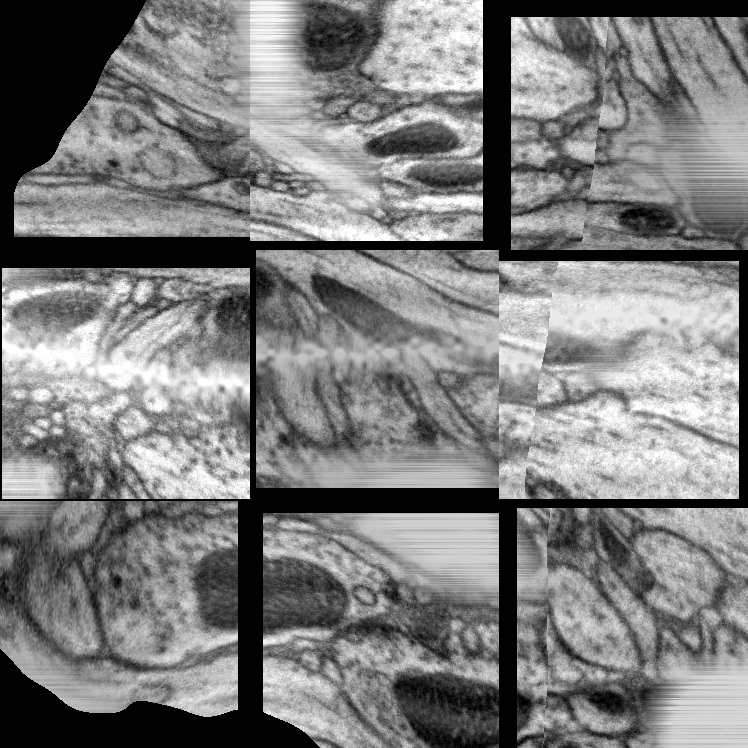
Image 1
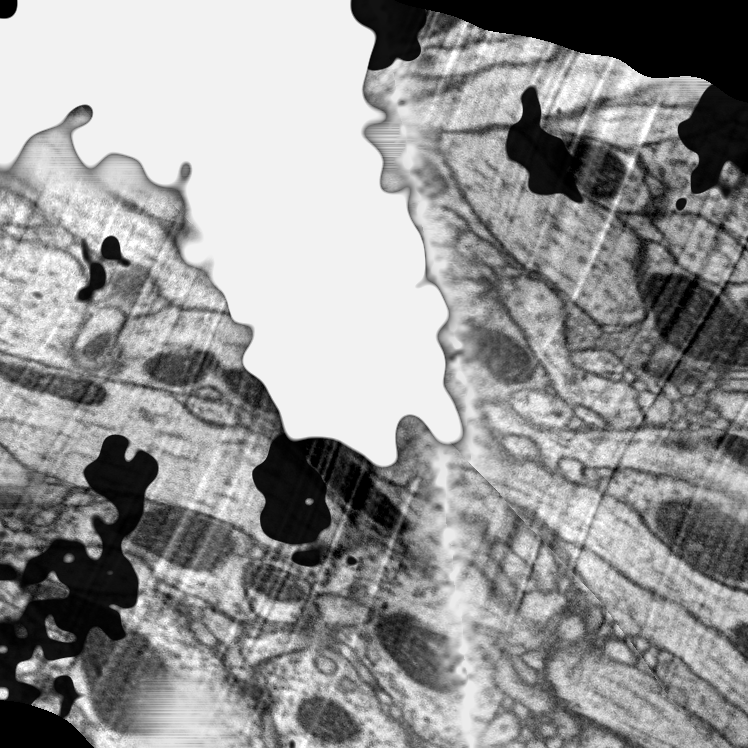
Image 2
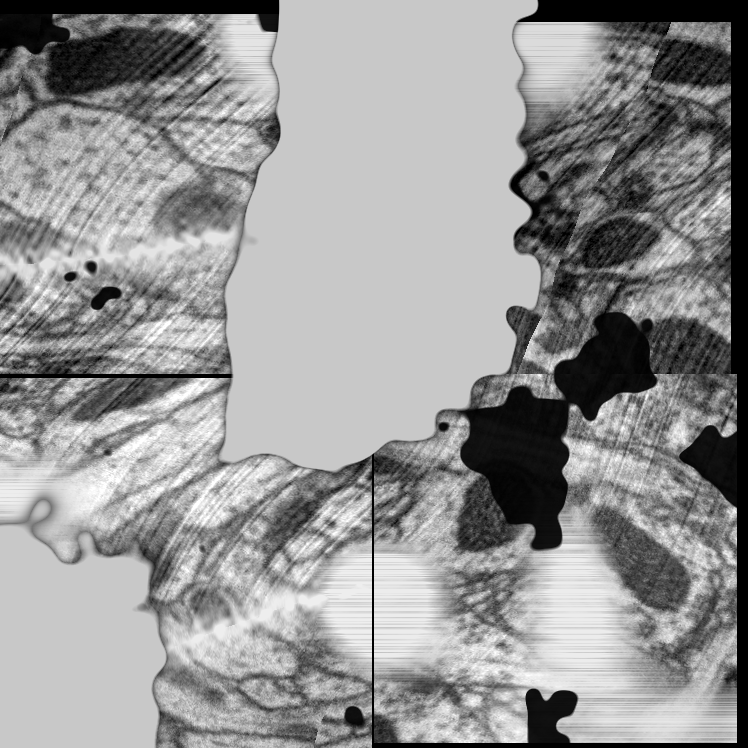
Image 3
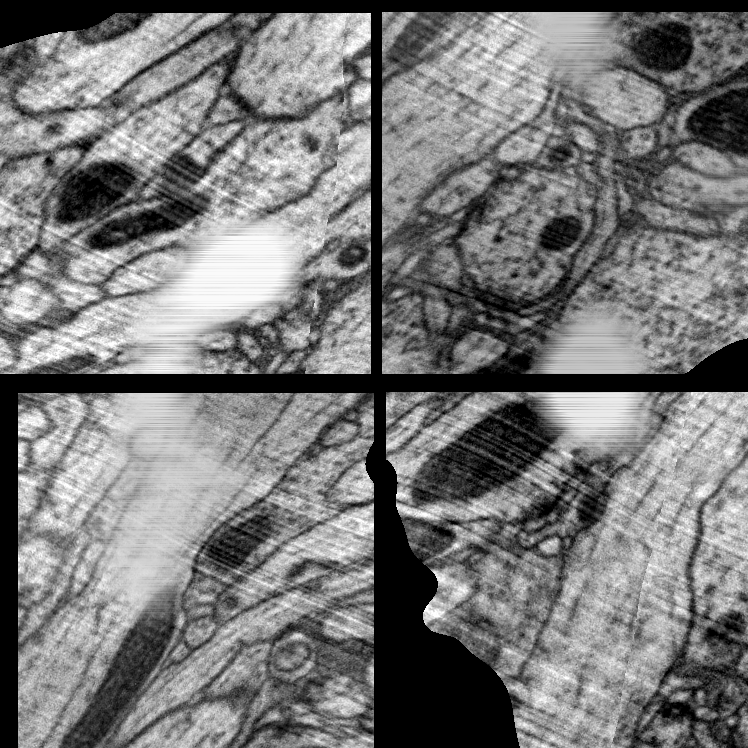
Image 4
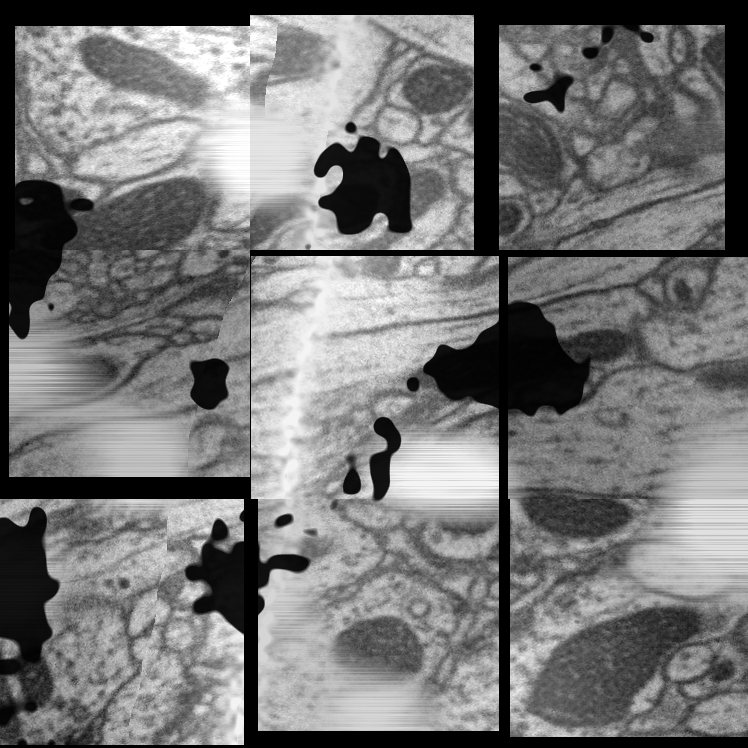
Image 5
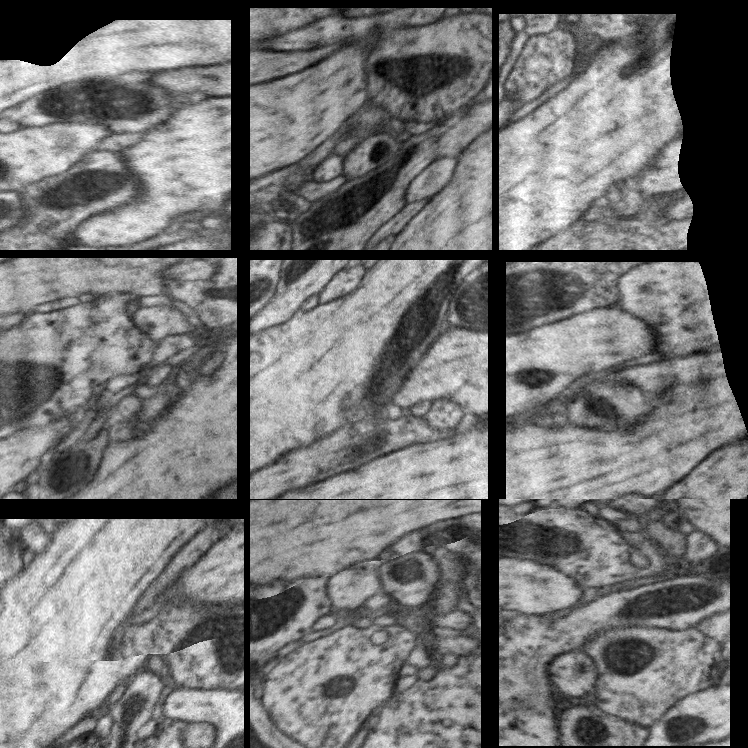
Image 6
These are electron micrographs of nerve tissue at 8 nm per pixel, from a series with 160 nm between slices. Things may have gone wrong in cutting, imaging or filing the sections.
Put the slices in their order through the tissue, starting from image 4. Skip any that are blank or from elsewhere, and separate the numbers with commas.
4, 6, 2, 5, 1, 3

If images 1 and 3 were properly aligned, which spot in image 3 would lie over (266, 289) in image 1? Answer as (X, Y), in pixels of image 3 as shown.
(480, 501)

